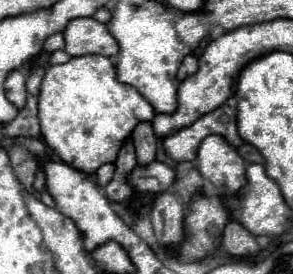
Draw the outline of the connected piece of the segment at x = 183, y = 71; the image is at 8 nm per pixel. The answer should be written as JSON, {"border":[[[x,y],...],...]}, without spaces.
{"border":[[[188,54],[188,56],[182,60],[182,64],[180,64],[178,80],[180,80],[180,82],[182,82],[182,80],[186,80],[188,76],[196,74],[196,70],[198,70],[198,62],[196,62],[196,58],[194,58],[192,54]]]}

